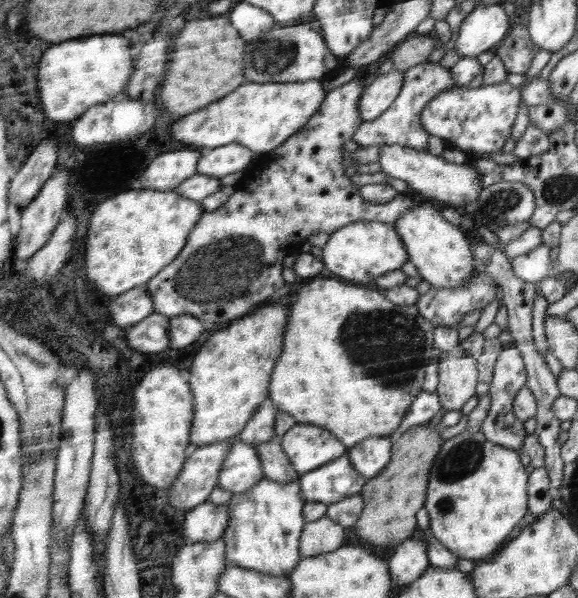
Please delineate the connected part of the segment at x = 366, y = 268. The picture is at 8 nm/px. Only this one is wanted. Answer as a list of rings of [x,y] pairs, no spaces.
[[[357,221],[330,235],[328,243],[322,248],[322,257],[321,262],[328,271],[356,283],[366,284],[380,279],[380,276],[385,276],[388,272],[403,269],[410,260],[410,253],[394,225]]]

